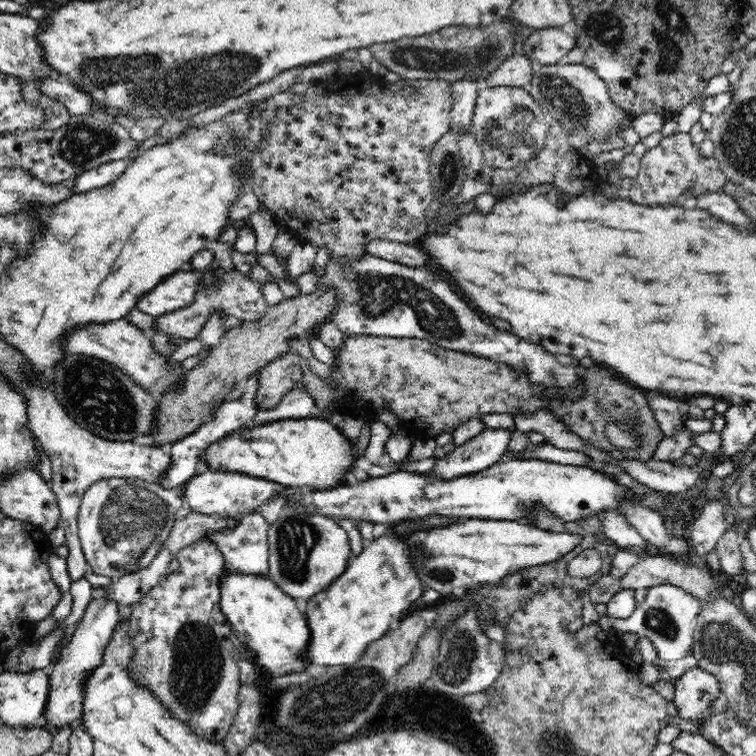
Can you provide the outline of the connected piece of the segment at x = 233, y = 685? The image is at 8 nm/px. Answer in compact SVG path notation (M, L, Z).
M208 538L185 546L174 560L180 564L178 572L166 574L132 605L128 637L131 637L133 650L127 670L131 679L149 690L175 720L185 722L201 740L223 744L238 712L241 687L240 668L234 659L234 645L230 642L234 628L220 610L220 582L230 568L220 547Z

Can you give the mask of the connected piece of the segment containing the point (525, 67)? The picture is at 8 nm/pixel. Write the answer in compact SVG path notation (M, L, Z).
M512 54L501 68L498 68L481 86L524 87L531 84L533 73L532 63L526 55Z

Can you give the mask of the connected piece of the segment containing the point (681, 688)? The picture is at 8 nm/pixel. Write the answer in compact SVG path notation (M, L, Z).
M698 666L686 671L673 683L673 702L678 714L695 725L702 724L702 720L712 714L712 702L719 703L723 699L718 679Z

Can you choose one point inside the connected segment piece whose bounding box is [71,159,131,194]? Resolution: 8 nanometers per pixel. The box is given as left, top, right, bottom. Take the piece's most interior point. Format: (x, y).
(105, 174)

